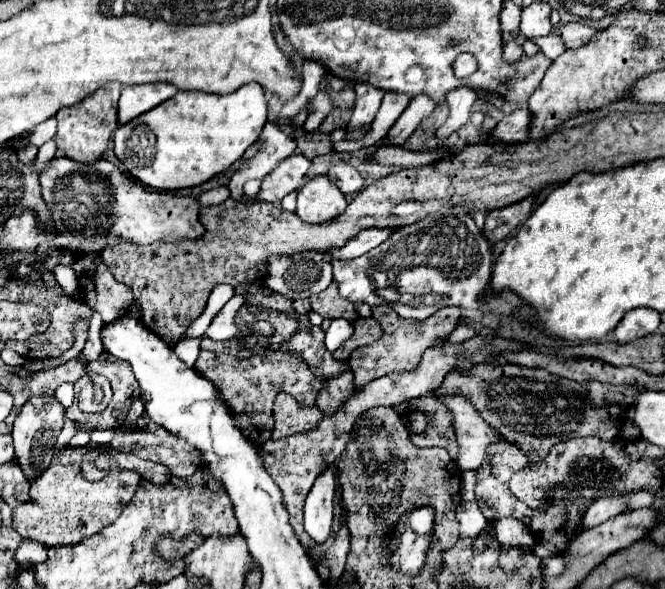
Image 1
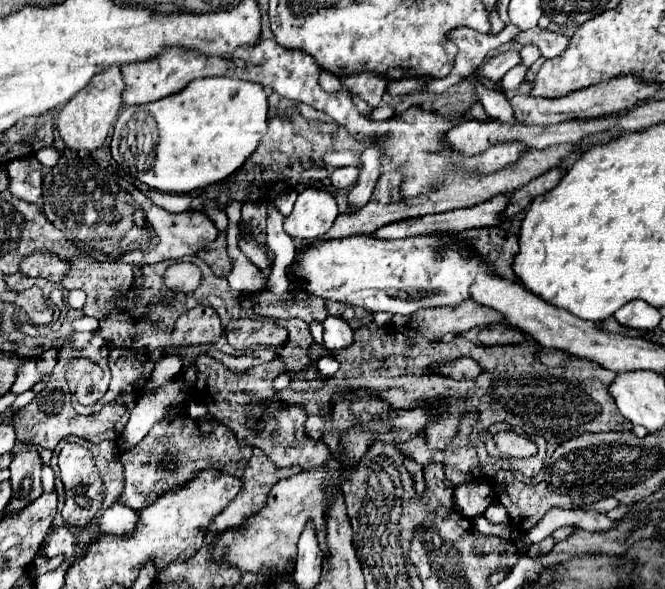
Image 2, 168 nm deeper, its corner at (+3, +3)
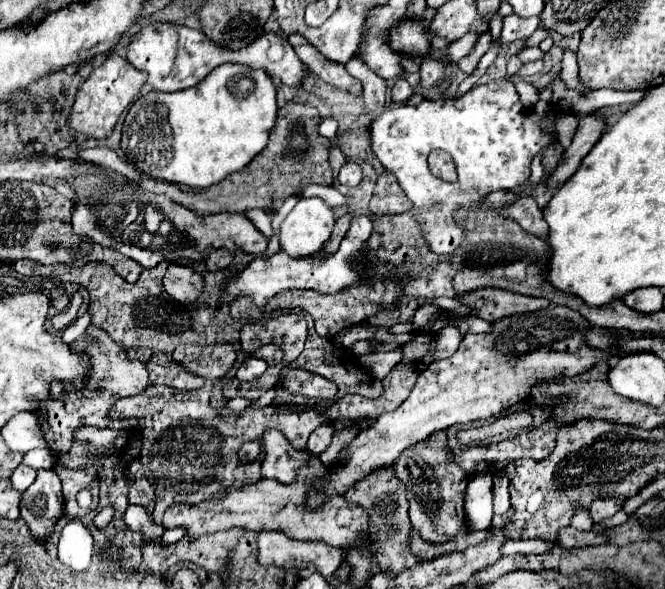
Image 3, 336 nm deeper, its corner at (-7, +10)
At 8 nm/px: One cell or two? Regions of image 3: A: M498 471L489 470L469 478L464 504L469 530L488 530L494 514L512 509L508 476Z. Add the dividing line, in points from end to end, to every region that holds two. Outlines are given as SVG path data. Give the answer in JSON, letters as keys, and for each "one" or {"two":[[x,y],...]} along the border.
{"A":{"two":[[492,471],[494,479],[492,510],[495,513]]}}

